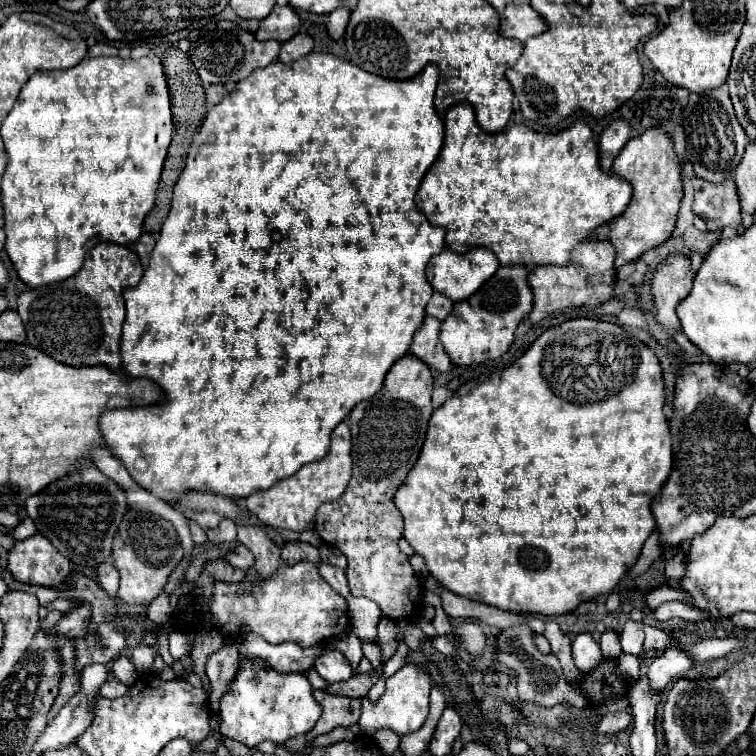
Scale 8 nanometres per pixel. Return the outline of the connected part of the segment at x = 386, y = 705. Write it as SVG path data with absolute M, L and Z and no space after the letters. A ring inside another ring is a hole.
M406 663L400 671L396 671L392 677L386 679L386 693L378 703L370 703L366 697L362 699L362 717L358 721L362 733L372 735L380 727L388 727L398 735L408 735L412 731L418 731L426 717L428 717L428 701L430 701L430 677L416 665Z

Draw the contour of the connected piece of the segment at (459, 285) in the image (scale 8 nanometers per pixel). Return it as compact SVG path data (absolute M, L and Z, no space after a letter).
M476 247L476 249L470 249L468 253L464 255L458 255L458 253L452 253L448 249L444 249L440 255L432 257L426 265L426 277L432 285L434 291L438 293L444 293L448 299L452 299L454 303L456 301L464 301L468 299L472 293L476 293L480 289L480 285L484 281L488 281L496 269L500 267L496 255L484 247Z

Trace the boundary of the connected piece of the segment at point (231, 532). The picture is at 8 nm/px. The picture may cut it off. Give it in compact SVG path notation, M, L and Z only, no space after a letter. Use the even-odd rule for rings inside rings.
M230 519L220 521L220 525L216 529L206 531L210 541L234 541L236 539L236 523Z

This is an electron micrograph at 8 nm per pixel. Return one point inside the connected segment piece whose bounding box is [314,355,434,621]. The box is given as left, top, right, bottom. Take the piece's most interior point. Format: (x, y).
(388, 430)

